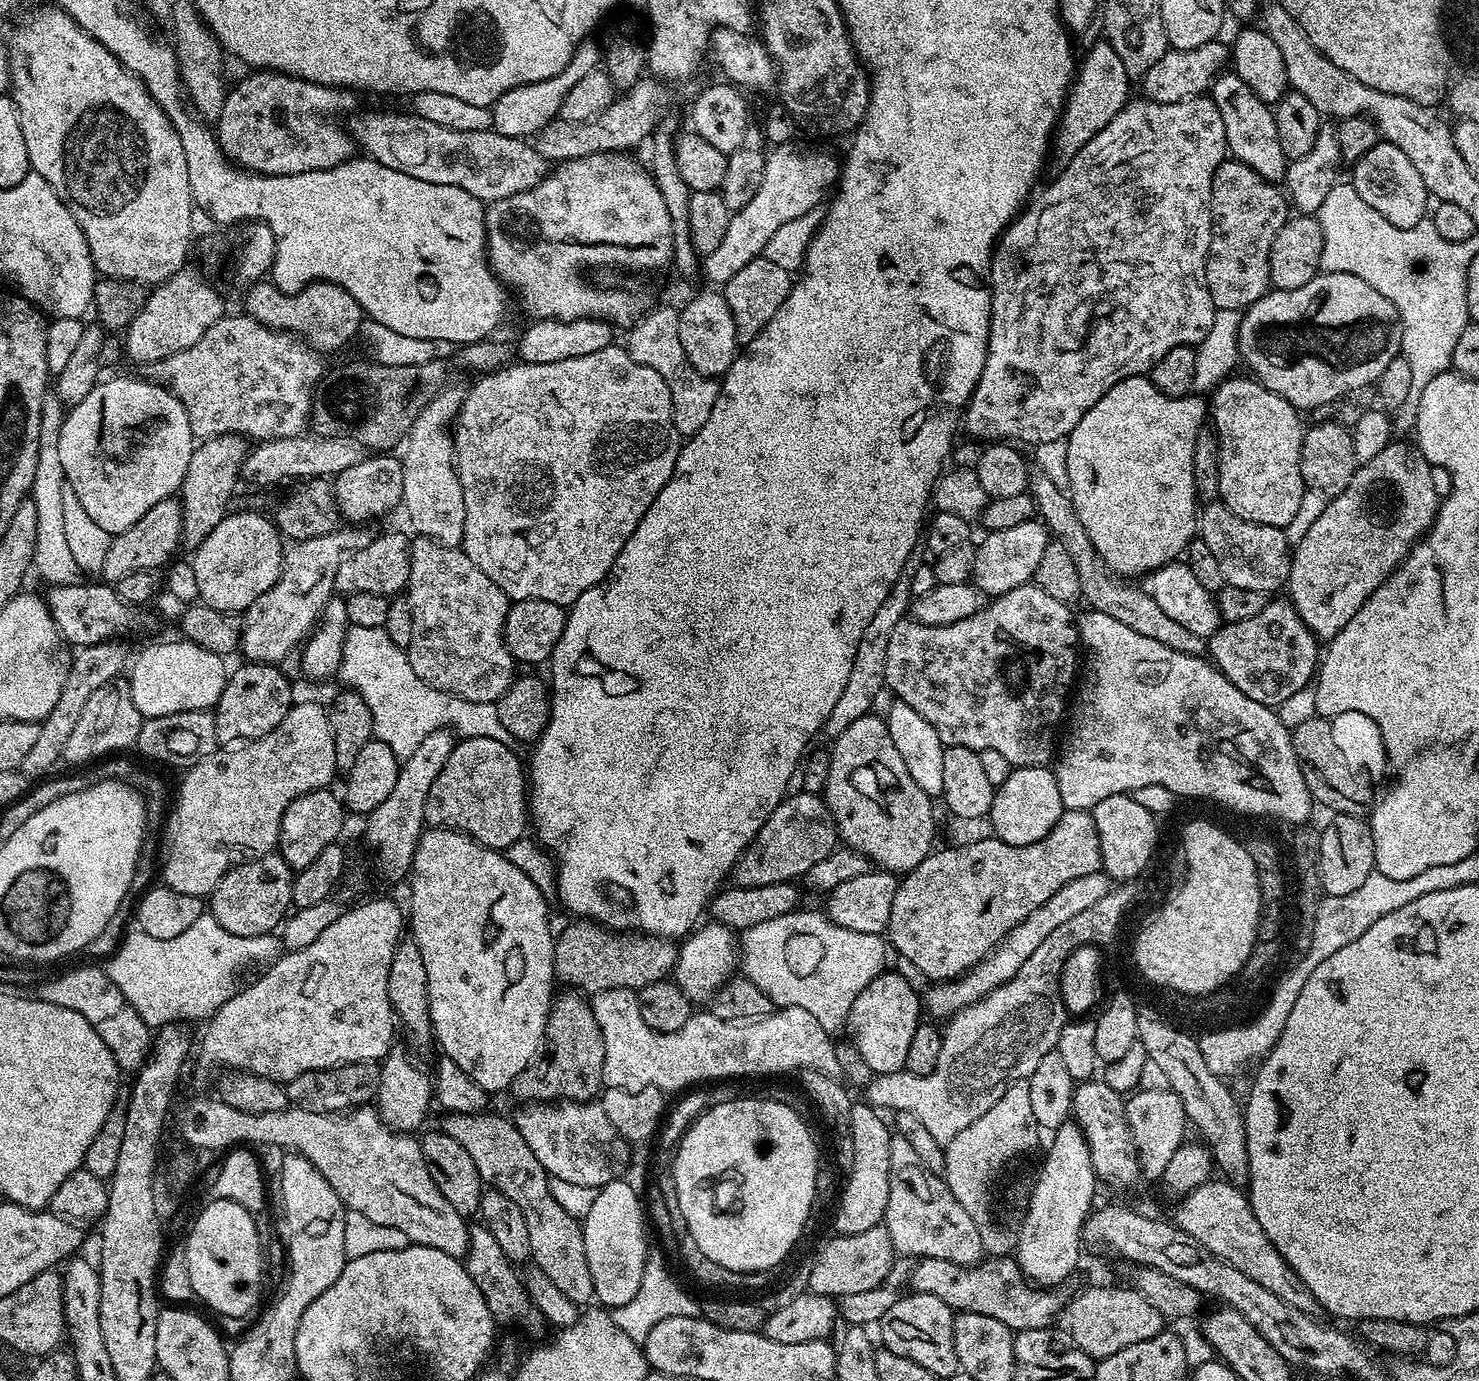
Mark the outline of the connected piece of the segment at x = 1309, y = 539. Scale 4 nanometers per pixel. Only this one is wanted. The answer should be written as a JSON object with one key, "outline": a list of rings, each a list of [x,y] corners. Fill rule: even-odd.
{"outline":[[[1388,443],[1384,449],[1375,454],[1374,458],[1361,463],[1357,467],[1354,478],[1350,478],[1350,486],[1346,486],[1346,490],[1342,490],[1342,494],[1329,499],[1326,510],[1322,510],[1322,515],[1314,522],[1314,526],[1310,526],[1309,532],[1302,537],[1302,542],[1294,545],[1292,548],[1292,565],[1290,566],[1290,574],[1286,585],[1286,596],[1287,599],[1292,601],[1294,610],[1298,610],[1298,618],[1302,618],[1305,626],[1316,635],[1317,641],[1327,642],[1333,640],[1344,629],[1346,622],[1350,622],[1350,618],[1354,618],[1354,614],[1358,614],[1358,610],[1362,610],[1362,606],[1372,597],[1374,590],[1378,590],[1378,586],[1382,586],[1385,580],[1396,571],[1396,567],[1407,558],[1413,544],[1417,543],[1432,527],[1432,520],[1436,517],[1436,510],[1440,507],[1442,499],[1442,492],[1436,489],[1435,475],[1437,476],[1437,473],[1424,455],[1420,453],[1420,449],[1416,447],[1415,443]]]}

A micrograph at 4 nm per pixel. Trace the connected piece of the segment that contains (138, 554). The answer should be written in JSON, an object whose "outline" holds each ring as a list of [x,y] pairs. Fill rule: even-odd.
{"outline":[[[169,498],[158,502],[158,506],[150,506],[130,530],[122,530],[122,534],[113,536],[110,550],[106,550],[103,579],[115,582],[126,578],[126,574],[134,574],[134,570],[151,572],[163,569],[177,555],[176,547],[181,547],[183,534],[184,510],[179,499]]]}

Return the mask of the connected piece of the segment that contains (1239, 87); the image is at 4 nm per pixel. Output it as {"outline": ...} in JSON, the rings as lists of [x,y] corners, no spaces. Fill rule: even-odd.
{"outline":[[[1225,70],[1217,76],[1210,89],[1210,98],[1214,106],[1218,106],[1218,114],[1222,114],[1222,126],[1226,126],[1226,142],[1231,159],[1241,160],[1262,178],[1273,182],[1283,181],[1290,162],[1282,154],[1282,146],[1278,143],[1278,130],[1274,127],[1274,114],[1270,105],[1258,98],[1258,94],[1254,94],[1254,90],[1250,90],[1250,86],[1246,86],[1246,82],[1242,82],[1242,78],[1238,78],[1232,70]]]}

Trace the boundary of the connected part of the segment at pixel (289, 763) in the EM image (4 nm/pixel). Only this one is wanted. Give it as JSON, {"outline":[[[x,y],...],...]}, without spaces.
{"outline":[[[293,703],[292,708],[286,714],[286,718],[282,718],[282,722],[278,722],[278,726],[274,726],[274,730],[270,730],[270,734],[259,736],[256,740],[237,743],[235,746],[220,746],[216,751],[204,756],[197,764],[192,765],[183,773],[184,781],[180,784],[180,793],[175,793],[176,812],[169,811],[166,817],[166,823],[163,825],[164,840],[162,838],[162,872],[164,868],[163,883],[167,887],[178,890],[178,894],[190,894],[201,898],[211,897],[212,892],[216,888],[216,884],[221,878],[236,868],[239,864],[245,864],[248,860],[254,858],[262,858],[269,855],[278,845],[278,834],[282,826],[282,814],[286,814],[286,806],[290,806],[290,802],[294,802],[294,798],[298,798],[302,794],[310,794],[319,788],[328,788],[331,780],[338,776],[336,766],[336,755],[334,754],[334,734],[330,730],[330,722],[325,705],[320,704],[300,704]]]}

